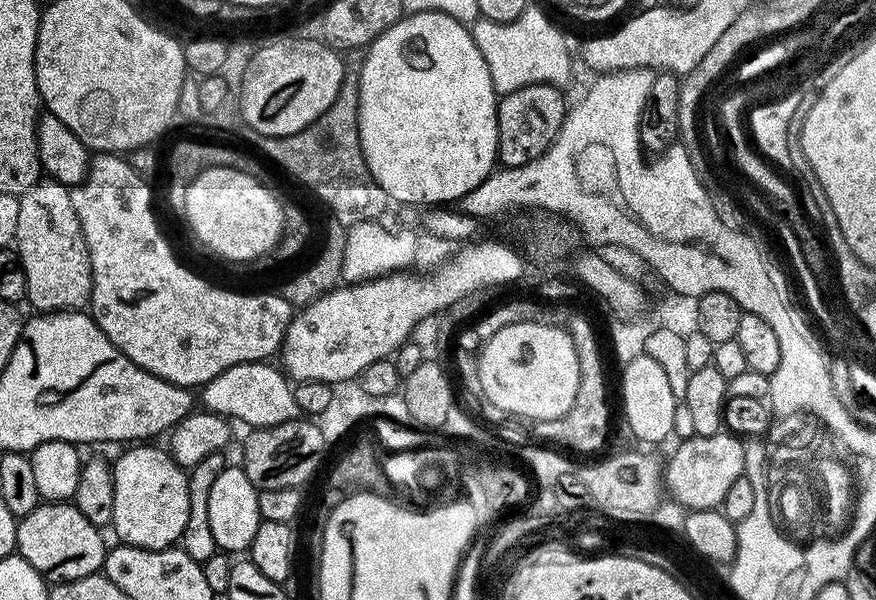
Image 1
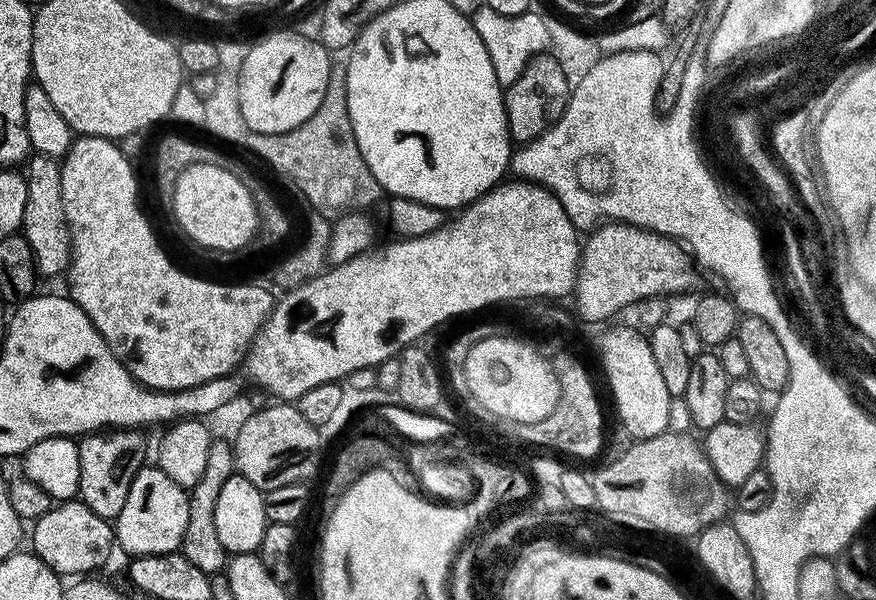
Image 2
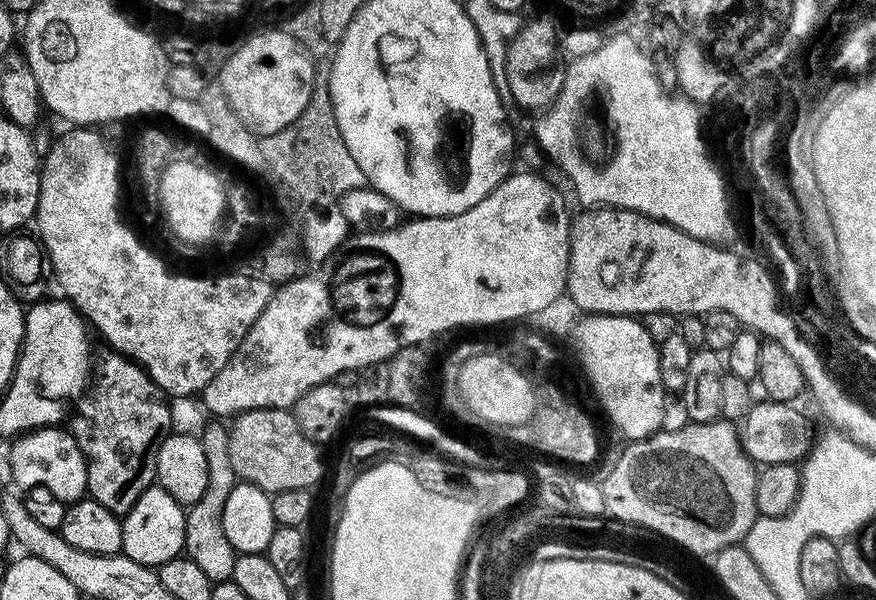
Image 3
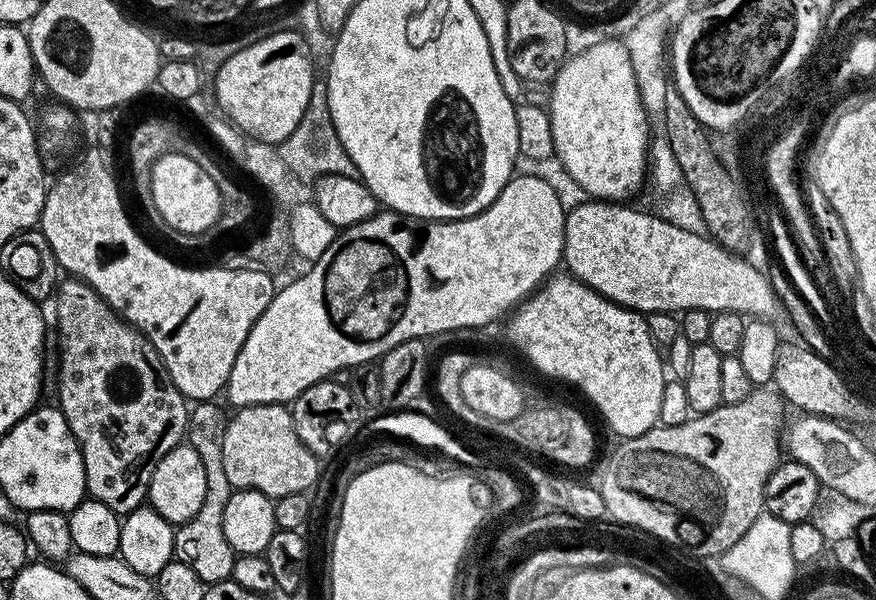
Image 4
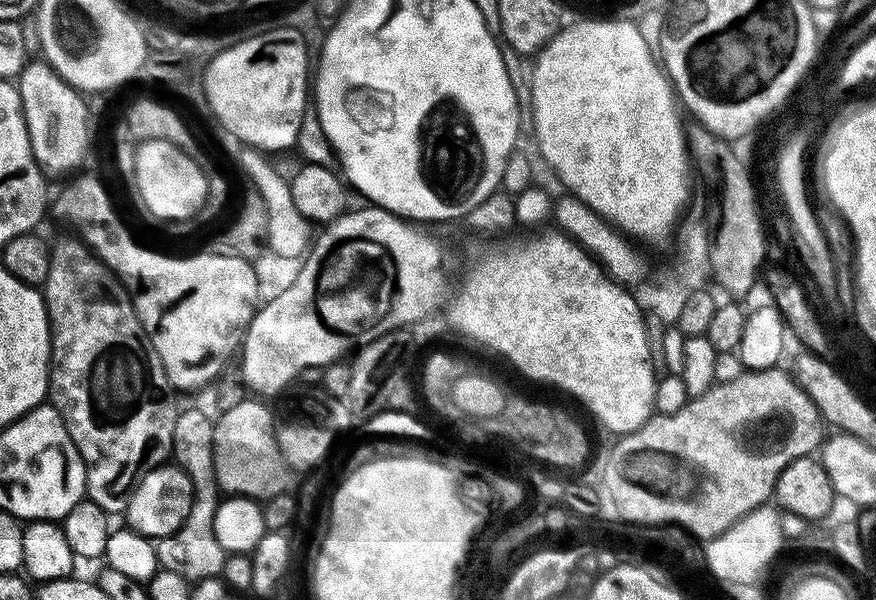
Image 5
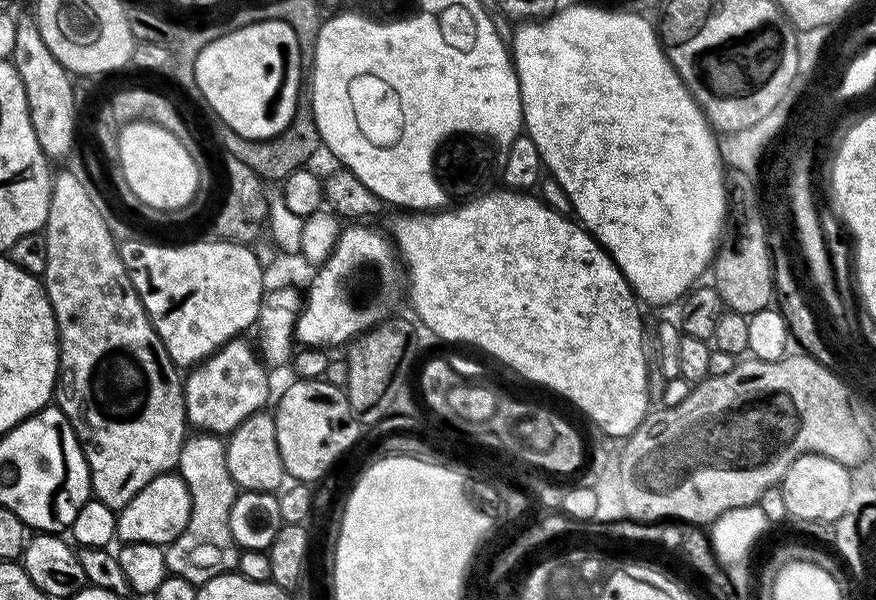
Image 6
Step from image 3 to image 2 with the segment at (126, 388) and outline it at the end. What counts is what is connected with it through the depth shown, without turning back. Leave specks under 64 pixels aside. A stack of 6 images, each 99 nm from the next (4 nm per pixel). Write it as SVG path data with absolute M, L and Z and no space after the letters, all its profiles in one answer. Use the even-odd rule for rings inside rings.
M101 430L79 441L80 446L80 491L78 499L94 514L112 522L126 504L126 494L134 478L145 467L144 440L136 430Z

